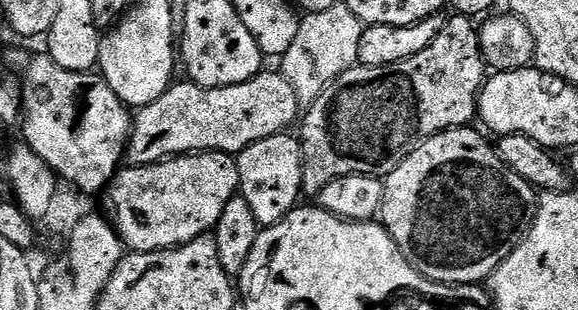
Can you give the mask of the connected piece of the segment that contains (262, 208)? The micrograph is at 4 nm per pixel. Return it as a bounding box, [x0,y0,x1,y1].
[237,132,303,226]

